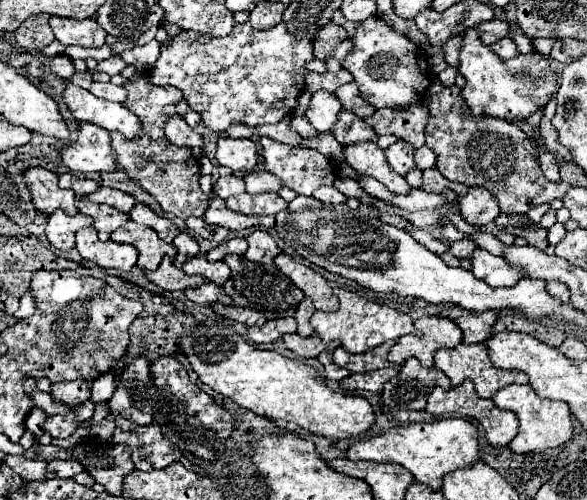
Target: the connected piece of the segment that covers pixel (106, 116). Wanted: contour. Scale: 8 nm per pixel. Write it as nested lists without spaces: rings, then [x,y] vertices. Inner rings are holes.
[[[66,83],[62,99],[68,105],[70,113],[74,115],[74,119],[78,121],[90,121],[106,131],[120,131],[130,139],[140,137],[142,125],[138,117],[120,103],[100,99],[72,83]]]

